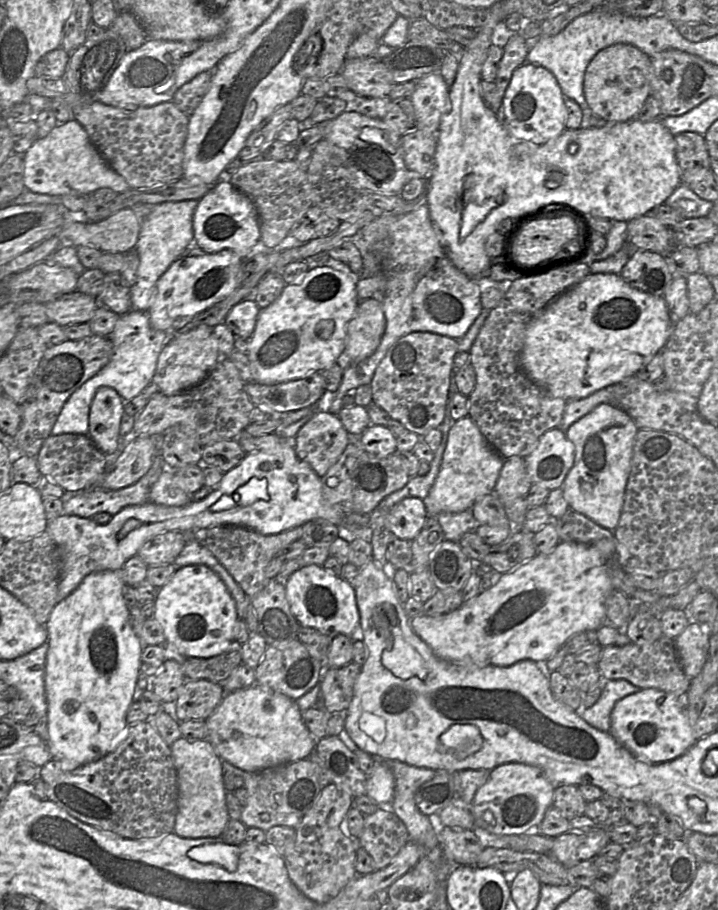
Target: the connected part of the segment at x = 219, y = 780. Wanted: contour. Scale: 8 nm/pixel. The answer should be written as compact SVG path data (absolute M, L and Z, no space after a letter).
M180 737L170 746L170 752L178 779L174 833L190 839L221 837L229 820L221 758L207 739L189 740Z

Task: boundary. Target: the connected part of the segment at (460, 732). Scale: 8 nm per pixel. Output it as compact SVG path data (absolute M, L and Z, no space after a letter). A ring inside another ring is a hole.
M453 725L440 736L440 743L459 758L466 758L478 751L482 738L473 725Z

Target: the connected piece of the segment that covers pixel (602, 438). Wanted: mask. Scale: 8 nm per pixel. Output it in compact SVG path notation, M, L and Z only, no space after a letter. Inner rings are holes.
M601 403L565 431L575 446L574 465L561 487L569 508L612 531L619 522L624 504L638 430L623 409L614 404Z

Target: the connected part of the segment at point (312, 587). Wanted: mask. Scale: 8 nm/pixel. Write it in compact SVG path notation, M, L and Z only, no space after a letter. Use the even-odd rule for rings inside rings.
M302 566L287 579L286 598L291 613L300 625L315 628L333 638L338 634L352 637L359 628L360 615L355 589L341 576L336 576L323 566Z

